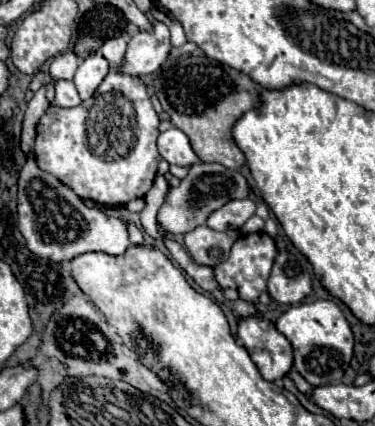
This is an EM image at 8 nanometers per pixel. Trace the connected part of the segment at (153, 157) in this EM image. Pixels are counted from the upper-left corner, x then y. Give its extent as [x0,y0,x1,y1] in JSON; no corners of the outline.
[36,69,160,207]

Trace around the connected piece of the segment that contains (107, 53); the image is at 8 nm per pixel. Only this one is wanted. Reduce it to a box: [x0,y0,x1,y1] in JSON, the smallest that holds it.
[100,37,126,65]

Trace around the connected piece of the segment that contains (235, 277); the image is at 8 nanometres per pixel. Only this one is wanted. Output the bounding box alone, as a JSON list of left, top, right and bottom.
[214,233,278,301]

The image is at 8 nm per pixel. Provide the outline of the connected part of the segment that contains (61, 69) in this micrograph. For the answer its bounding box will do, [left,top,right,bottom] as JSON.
[50,51,78,79]

